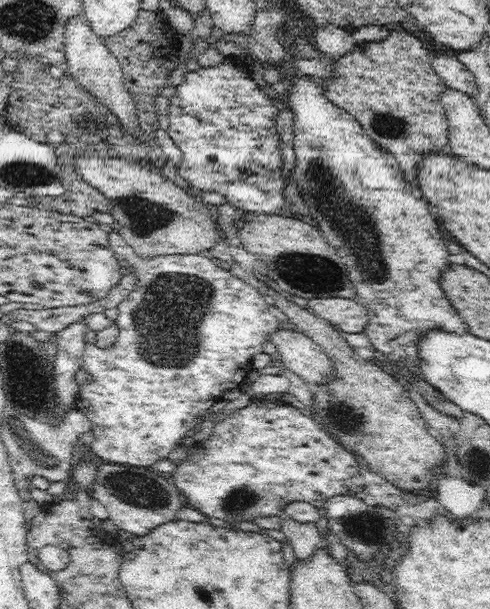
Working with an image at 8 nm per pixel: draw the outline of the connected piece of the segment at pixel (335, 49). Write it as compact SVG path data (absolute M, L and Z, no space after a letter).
M328 24L316 29L313 40L316 47L330 57L343 55L358 45L351 32L342 27Z

